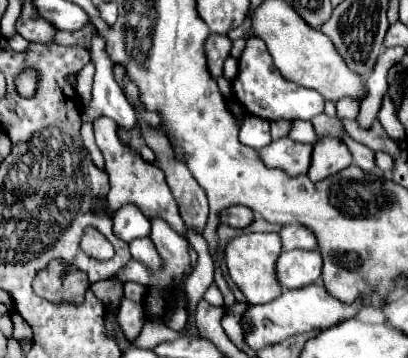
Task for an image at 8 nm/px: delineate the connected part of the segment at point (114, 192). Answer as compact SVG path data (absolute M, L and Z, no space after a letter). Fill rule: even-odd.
M99 118L95 120L95 140L99 150L103 152L105 158L105 172L109 174L109 182L111 182L111 190L109 190L109 208L115 212L127 204L135 204L149 220L153 218L163 218L177 234L181 234L183 238L187 238L187 226L179 216L179 208L177 202L171 194L171 188L167 186L165 174L159 166L155 164L147 164L141 160L141 156L127 148L125 144L121 144L121 140L117 140L117 124L113 124L113 120L105 120Z

